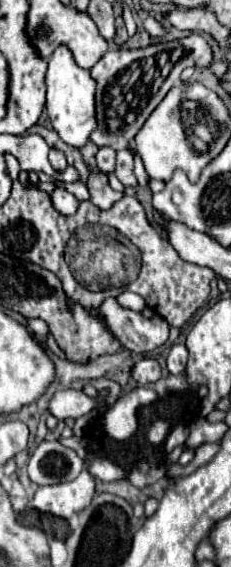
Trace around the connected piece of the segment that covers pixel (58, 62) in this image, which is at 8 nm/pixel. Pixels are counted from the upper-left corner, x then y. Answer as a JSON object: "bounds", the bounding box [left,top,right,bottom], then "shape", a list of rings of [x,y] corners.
{"bounds":[47,45,97,147],"shape":[[[59,45],[53,55],[49,57],[47,67],[47,115],[53,125],[53,129],[59,133],[59,137],[73,147],[83,147],[89,141],[91,131],[97,127],[95,123],[95,81],[91,79],[87,69],[81,69],[71,51],[63,45]]]}

